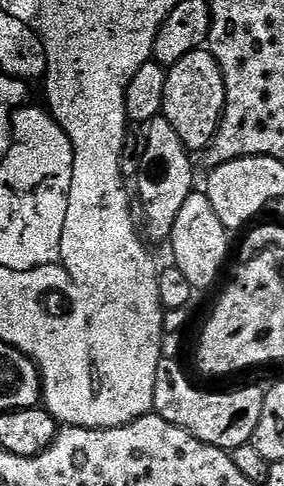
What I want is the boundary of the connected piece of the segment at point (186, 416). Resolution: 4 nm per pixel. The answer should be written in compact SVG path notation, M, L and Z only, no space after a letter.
M165 355L162 356L155 375L153 412L158 417L167 419L167 423L183 427L183 431L195 435L195 439L211 447L232 451L252 442L259 427L259 419L263 419L265 390L264 384L233 389L230 393L208 393L205 389L196 389L189 382L184 367L175 358Z

